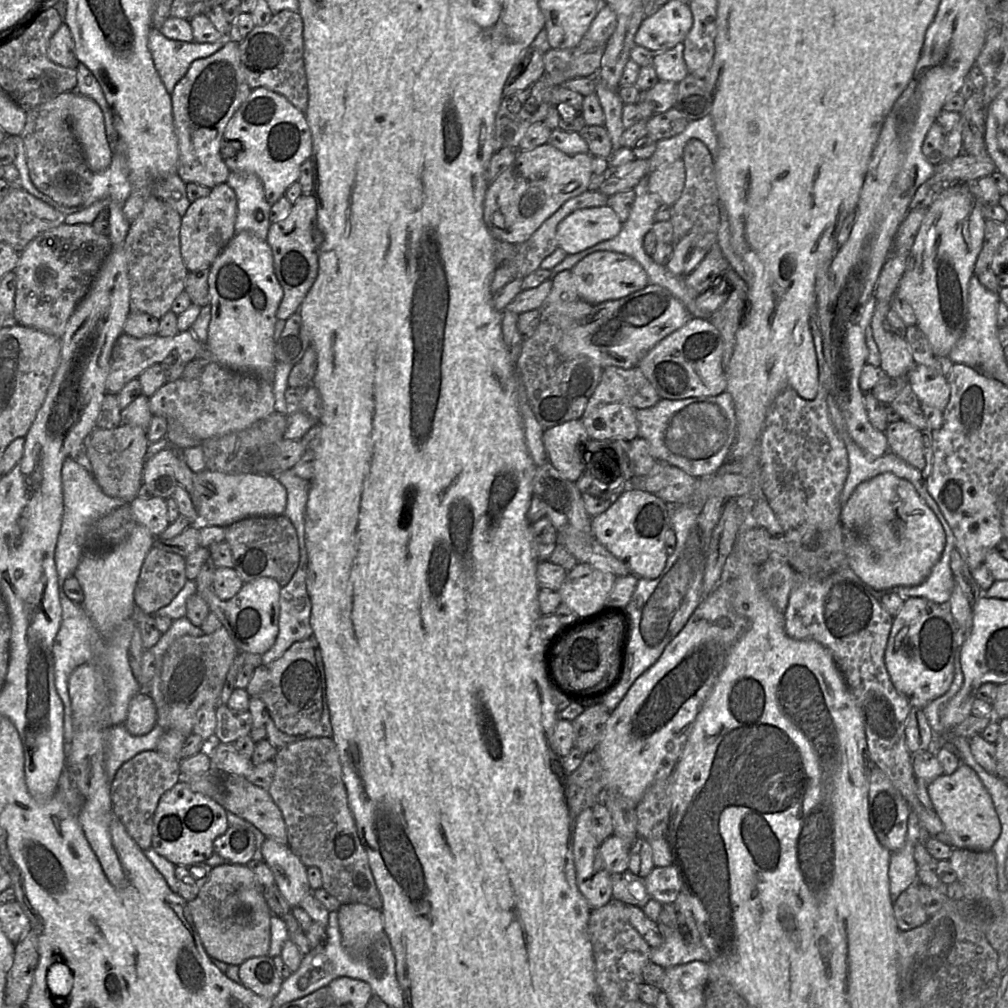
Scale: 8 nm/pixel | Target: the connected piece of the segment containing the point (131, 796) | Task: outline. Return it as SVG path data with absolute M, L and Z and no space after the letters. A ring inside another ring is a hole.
M156 750L142 751L118 769L111 782L113 813L142 850L152 847L154 816L161 796L182 777L180 760L169 758Z

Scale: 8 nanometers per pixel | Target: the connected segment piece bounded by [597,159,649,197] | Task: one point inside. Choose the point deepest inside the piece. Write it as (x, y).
(627, 178)

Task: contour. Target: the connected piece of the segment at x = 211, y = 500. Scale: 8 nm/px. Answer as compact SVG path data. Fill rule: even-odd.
M205 469L194 475L193 483L194 495L190 496L202 524L226 527L249 516L281 515L286 509L286 488L276 477L269 474L228 474Z

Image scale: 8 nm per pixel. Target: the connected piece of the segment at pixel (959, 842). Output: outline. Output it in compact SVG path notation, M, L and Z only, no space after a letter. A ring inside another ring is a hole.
M960 764L950 775L937 777L927 785L933 810L942 821L953 848L990 851L1001 833L1001 824L992 798L976 772Z

